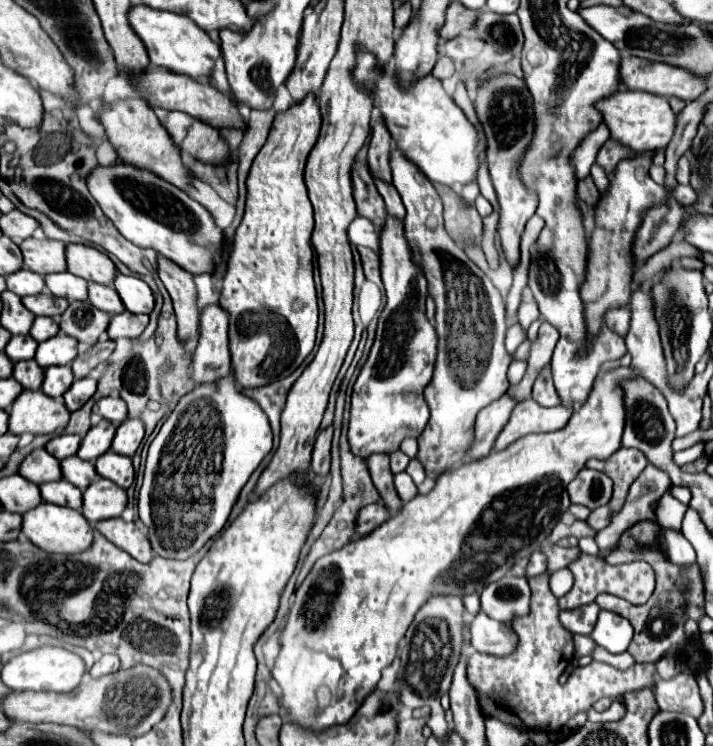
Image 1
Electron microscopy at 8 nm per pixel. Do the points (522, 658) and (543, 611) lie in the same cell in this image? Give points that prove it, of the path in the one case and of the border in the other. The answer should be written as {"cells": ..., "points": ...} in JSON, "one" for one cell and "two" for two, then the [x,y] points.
{"cells":"one","points":[[529,646]]}

